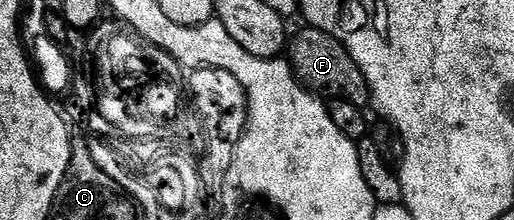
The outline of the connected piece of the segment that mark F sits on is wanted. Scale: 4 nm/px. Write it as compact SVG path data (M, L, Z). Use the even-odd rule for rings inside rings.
M303 28L291 35L286 46L286 58L292 67L301 86L310 94L315 94L324 100L340 99L359 108L369 105L368 81L358 68L358 64L350 56L348 49L334 36L321 30Z

